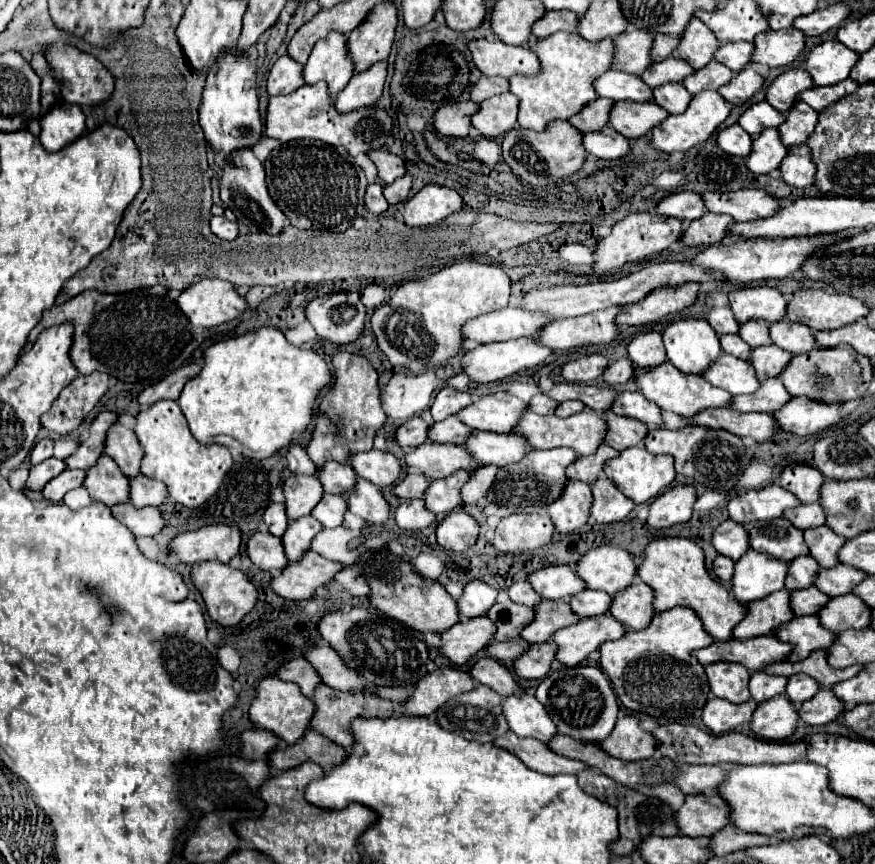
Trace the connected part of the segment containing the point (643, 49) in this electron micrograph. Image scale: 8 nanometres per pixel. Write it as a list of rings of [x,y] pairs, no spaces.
[[[630,28],[614,38],[616,52],[614,52],[614,68],[642,76],[642,72],[652,64],[650,48],[652,36],[648,32]]]

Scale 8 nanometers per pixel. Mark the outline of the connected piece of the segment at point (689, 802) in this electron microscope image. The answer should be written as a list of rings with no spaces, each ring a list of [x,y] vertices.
[[[688,794],[676,810],[674,820],[684,836],[714,836],[728,824],[730,806],[716,794]]]

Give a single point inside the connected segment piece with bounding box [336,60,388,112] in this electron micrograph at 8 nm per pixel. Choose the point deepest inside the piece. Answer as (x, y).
(364, 88)

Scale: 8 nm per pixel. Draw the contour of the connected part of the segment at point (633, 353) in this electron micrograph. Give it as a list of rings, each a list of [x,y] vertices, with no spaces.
[[[658,332],[638,334],[628,342],[628,356],[635,366],[636,375],[649,368],[656,368],[656,364],[664,364],[666,350],[662,344],[662,336]]]

